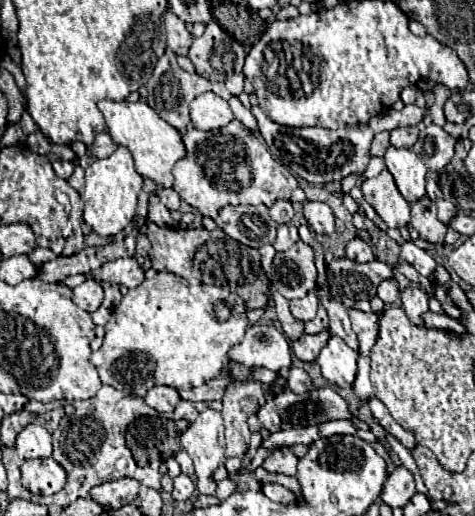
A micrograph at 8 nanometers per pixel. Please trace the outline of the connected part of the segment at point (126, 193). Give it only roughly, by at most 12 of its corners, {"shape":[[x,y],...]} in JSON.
{"shape":[[127,147],[85,169],[83,219],[99,235],[135,217],[143,177]]}

